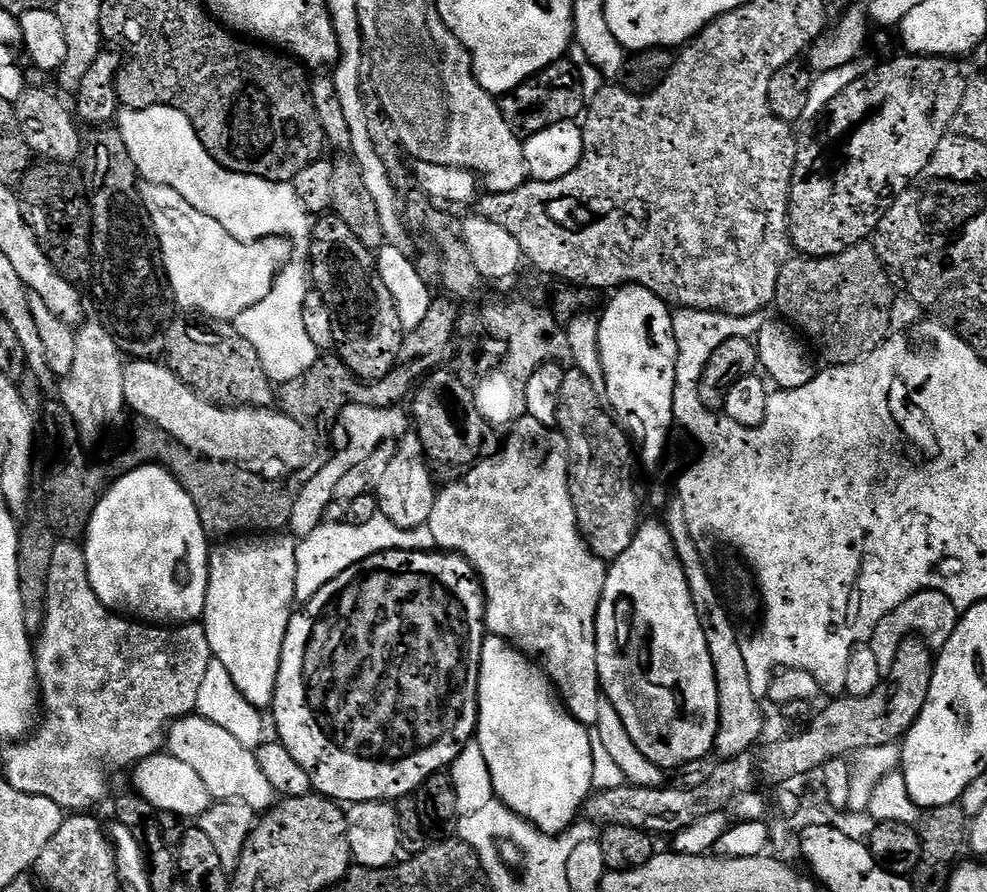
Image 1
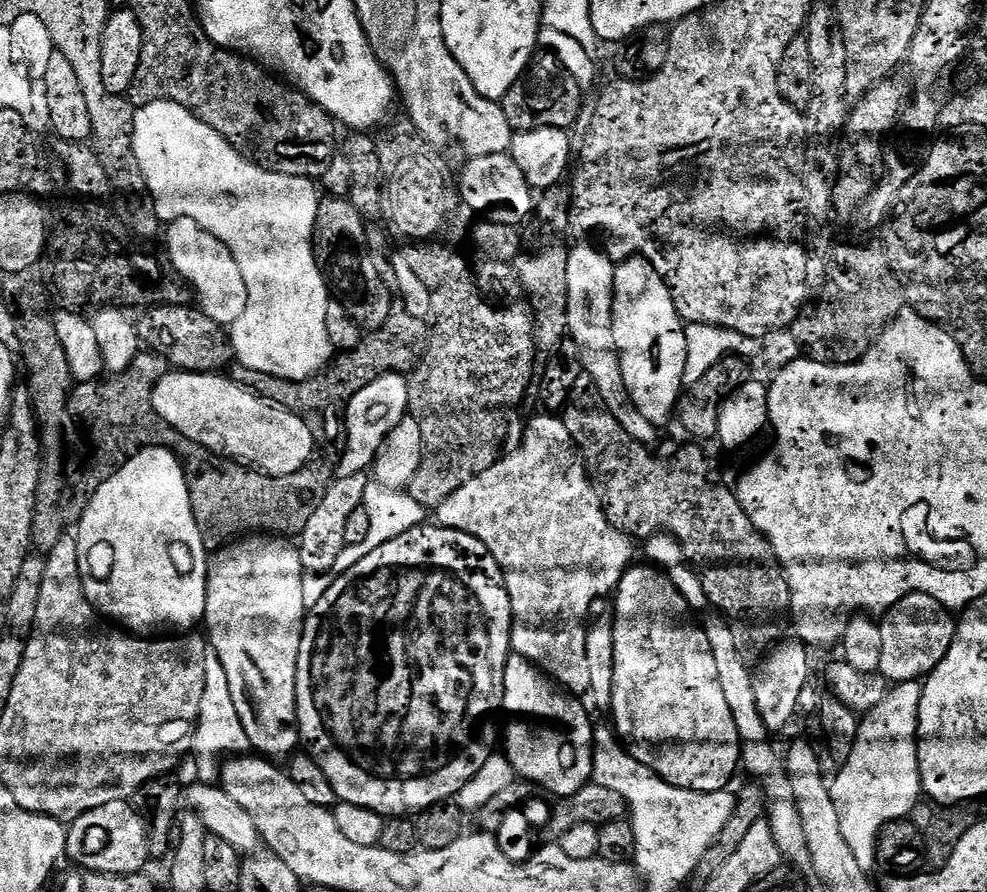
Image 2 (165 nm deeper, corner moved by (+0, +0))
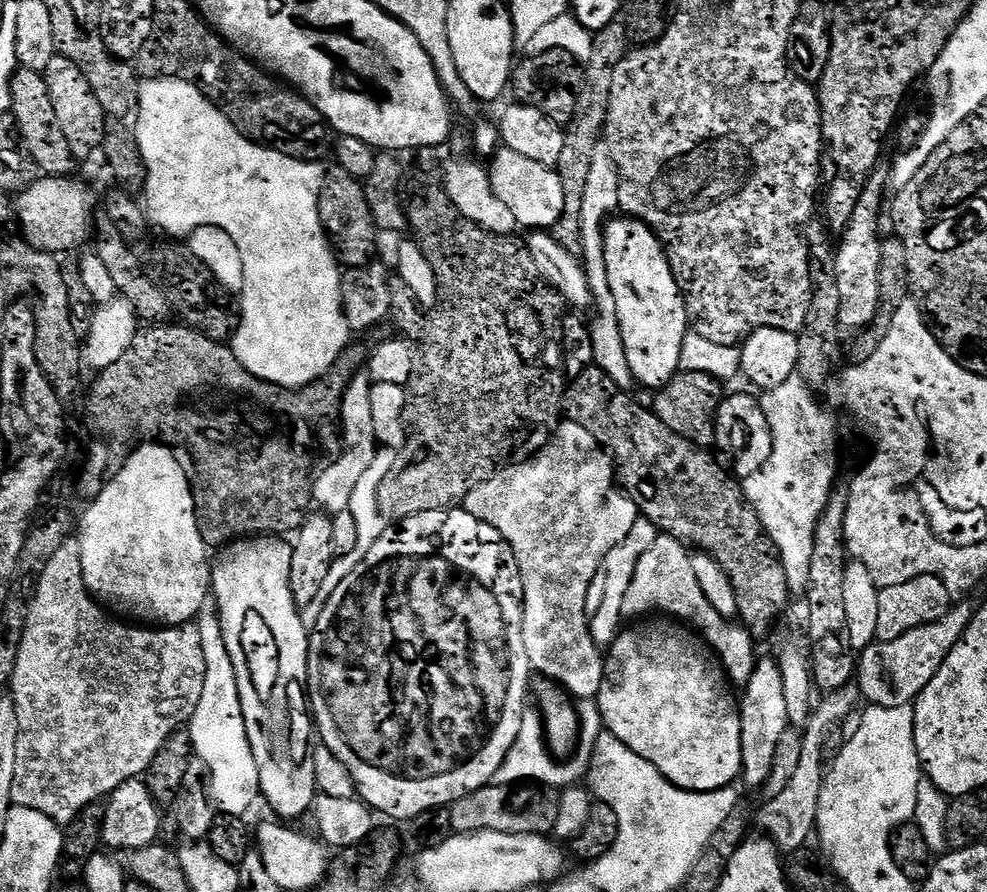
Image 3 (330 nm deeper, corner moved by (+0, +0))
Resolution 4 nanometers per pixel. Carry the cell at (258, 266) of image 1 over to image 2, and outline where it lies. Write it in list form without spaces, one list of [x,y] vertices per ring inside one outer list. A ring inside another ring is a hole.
[[[176,218],[167,225],[168,256],[172,259],[175,275],[189,289],[196,291],[195,303],[213,322],[231,326],[240,316],[244,303],[248,301],[249,285],[245,273],[238,266],[234,254],[214,234],[210,234],[198,222],[187,218]]]

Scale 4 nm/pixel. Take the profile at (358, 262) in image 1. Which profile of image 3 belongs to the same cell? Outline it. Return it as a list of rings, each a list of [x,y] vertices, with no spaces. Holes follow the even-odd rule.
[[[332,166],[324,173],[324,181],[320,187],[320,201],[318,202],[320,221],[324,227],[324,234],[336,259],[345,269],[361,268],[363,264],[373,263],[376,252],[376,236],[378,229],[374,218],[370,214],[370,202],[366,202],[364,184],[356,180],[346,170],[339,166]]]

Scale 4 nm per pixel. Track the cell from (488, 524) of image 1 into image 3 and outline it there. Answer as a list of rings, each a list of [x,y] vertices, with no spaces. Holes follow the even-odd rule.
[[[563,423],[555,425],[555,428],[557,427],[556,433],[541,446],[537,456],[532,456],[529,460],[522,461],[521,464],[509,463],[499,472],[495,472],[489,480],[482,482],[482,486],[474,486],[474,490],[470,490],[470,494],[466,494],[462,507],[464,511],[474,514],[474,518],[494,526],[498,530],[498,534],[502,534],[504,543],[510,546],[510,550],[518,562],[518,570],[522,574],[522,590],[524,591],[522,642],[526,646],[526,658],[532,664],[533,673],[549,680],[555,680],[568,693],[569,697],[575,698],[577,701],[596,700],[600,695],[600,687],[604,677],[605,657],[602,655],[601,645],[594,642],[588,629],[586,594],[590,594],[590,582],[594,582],[594,574],[598,574],[598,566],[602,566],[602,558],[606,558],[606,554],[610,554],[610,550],[614,550],[614,546],[618,546],[618,542],[622,542],[622,538],[626,538],[626,534],[630,534],[630,529],[638,519],[638,513],[636,503],[631,500],[627,492],[618,483],[617,465],[612,457],[605,452],[604,447],[594,438],[594,434],[590,434],[590,430],[582,430],[582,426],[577,424]]]

